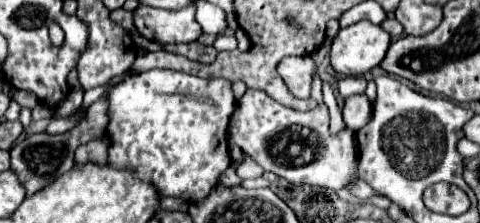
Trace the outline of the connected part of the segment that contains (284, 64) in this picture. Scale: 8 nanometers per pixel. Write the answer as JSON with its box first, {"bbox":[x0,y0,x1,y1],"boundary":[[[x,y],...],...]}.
{"bbox":[278,57,316,97],"boundary":[[[286,57],[278,65],[278,73],[286,83],[290,81],[288,89],[296,97],[310,97],[316,73],[316,63],[312,57]]]}

